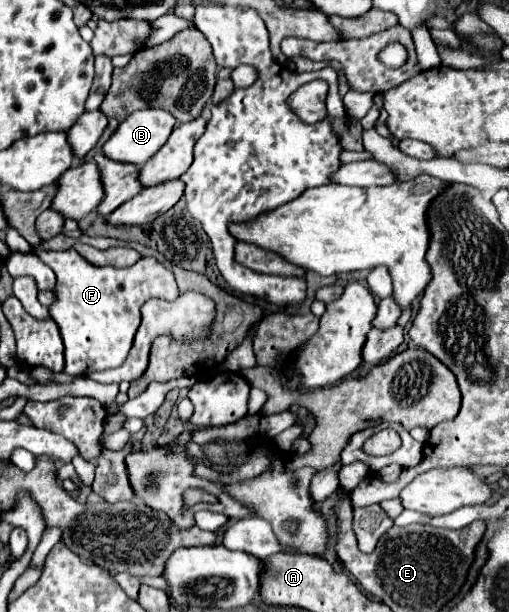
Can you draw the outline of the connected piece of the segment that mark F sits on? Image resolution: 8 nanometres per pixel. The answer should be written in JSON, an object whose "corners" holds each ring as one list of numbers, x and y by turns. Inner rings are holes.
{"corners":[[35,250,41,262,57,274,55,302,49,306,65,342,65,374,77,376,95,370,117,368,127,358,133,336,141,324,141,306,149,298,175,300,179,296,175,276,155,258,141,258,129,268,93,266,77,250]]}

